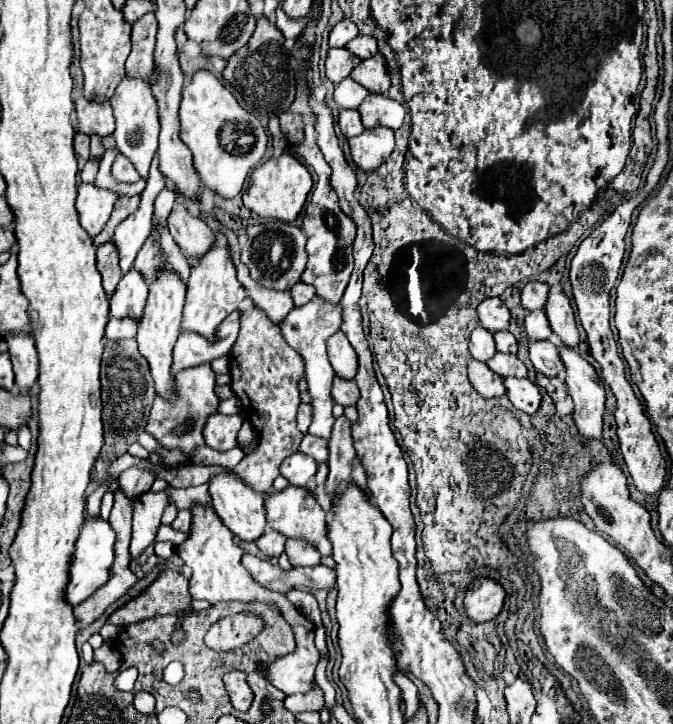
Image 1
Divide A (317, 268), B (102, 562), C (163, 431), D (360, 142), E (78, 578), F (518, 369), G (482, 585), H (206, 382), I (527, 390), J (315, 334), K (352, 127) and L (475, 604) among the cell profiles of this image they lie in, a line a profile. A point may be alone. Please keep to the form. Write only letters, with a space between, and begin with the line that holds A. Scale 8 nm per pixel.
A
B E
C H
D
F
G L
I
J
K

